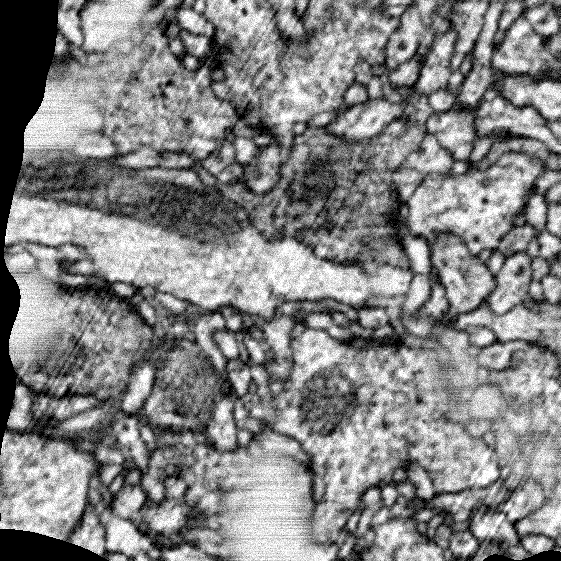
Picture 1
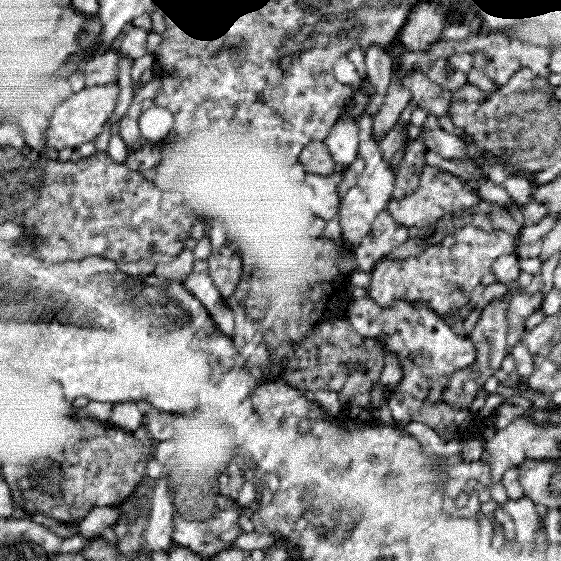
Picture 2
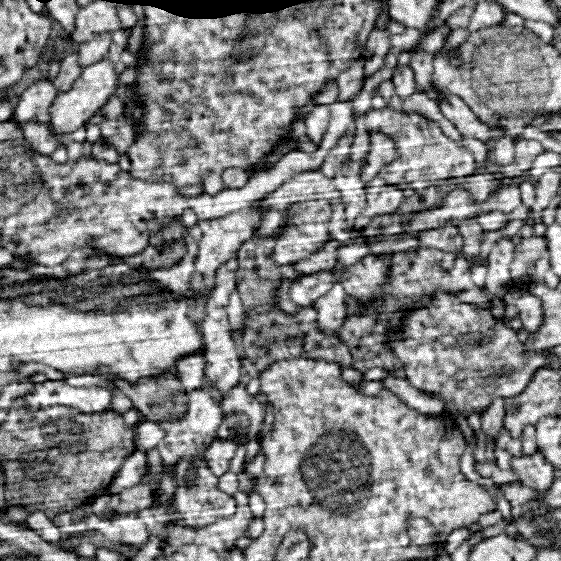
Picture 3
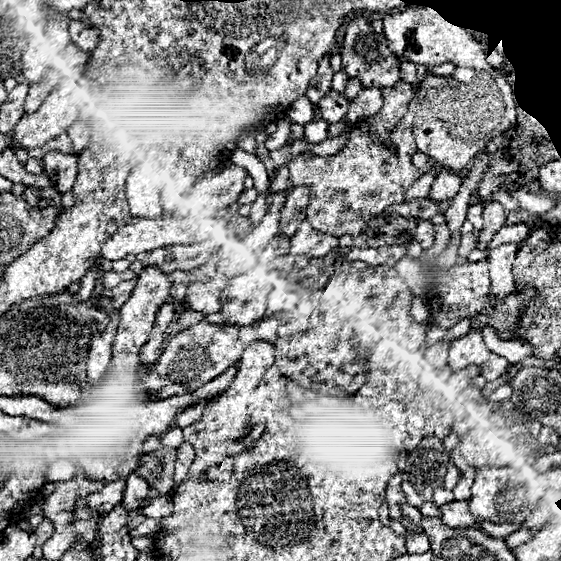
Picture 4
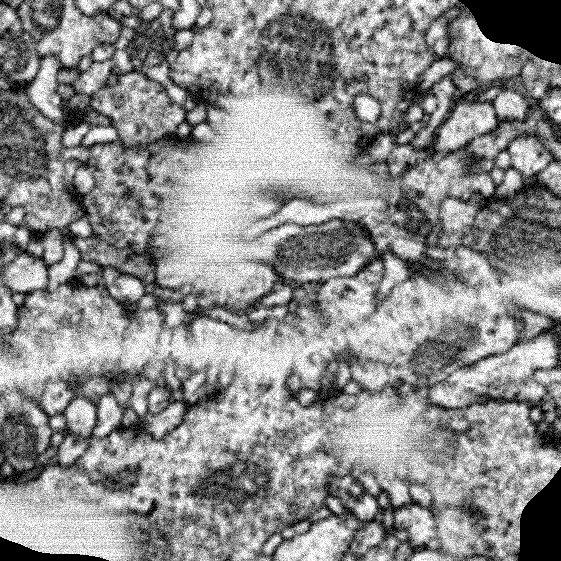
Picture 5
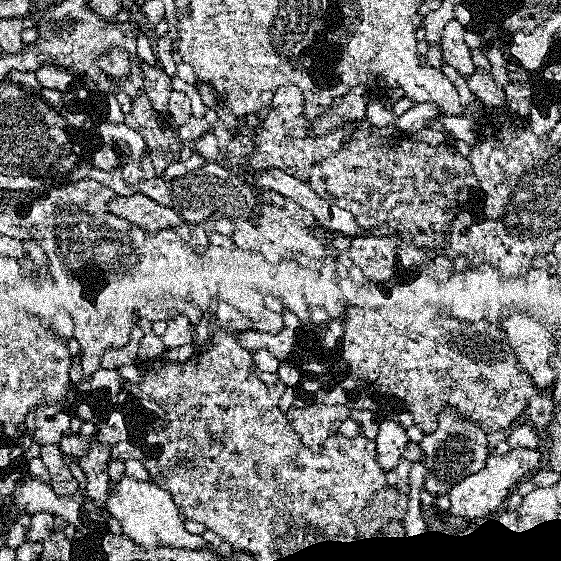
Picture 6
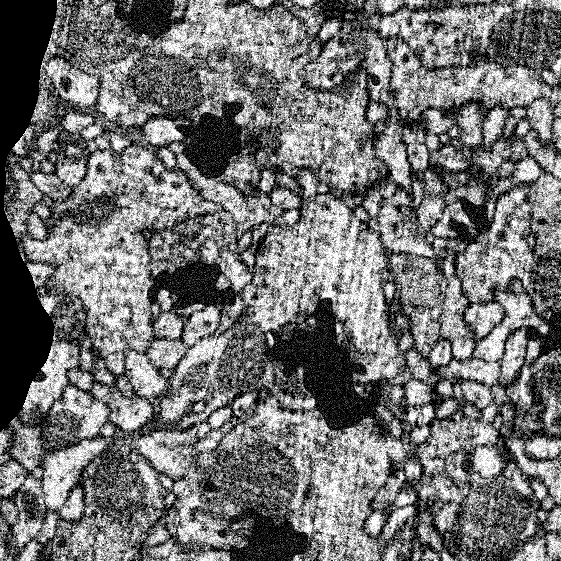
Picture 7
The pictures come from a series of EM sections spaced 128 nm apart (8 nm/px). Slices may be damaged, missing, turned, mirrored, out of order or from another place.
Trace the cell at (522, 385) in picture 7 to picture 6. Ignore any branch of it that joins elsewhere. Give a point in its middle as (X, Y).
(9, 30)

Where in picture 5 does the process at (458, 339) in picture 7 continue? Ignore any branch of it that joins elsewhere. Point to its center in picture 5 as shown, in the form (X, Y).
(457, 217)

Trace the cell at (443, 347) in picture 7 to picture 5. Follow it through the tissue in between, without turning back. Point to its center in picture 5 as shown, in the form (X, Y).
(394, 269)

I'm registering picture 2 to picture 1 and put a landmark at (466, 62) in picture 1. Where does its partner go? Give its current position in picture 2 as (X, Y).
(412, 133)

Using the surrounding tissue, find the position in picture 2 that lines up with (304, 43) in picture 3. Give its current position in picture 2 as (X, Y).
(330, 73)

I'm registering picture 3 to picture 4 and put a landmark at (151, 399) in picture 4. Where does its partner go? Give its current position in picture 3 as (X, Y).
(225, 359)

